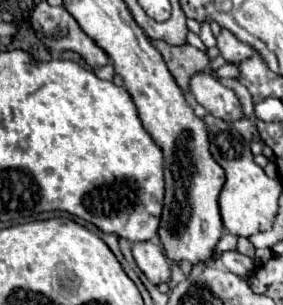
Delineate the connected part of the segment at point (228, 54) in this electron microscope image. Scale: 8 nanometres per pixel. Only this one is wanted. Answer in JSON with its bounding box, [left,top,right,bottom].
[216,28,254,64]

